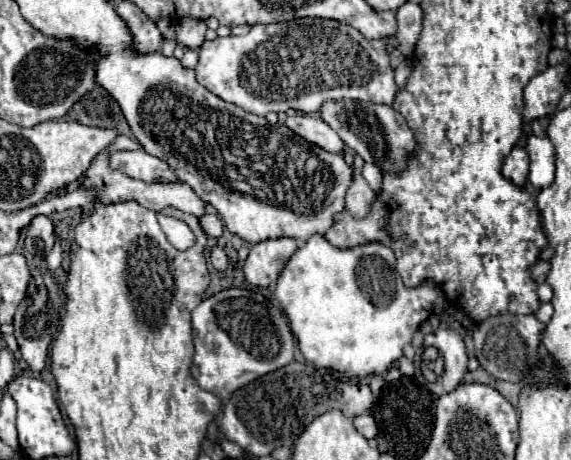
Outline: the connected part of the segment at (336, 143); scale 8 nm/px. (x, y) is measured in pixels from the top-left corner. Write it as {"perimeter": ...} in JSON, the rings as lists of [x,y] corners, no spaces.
{"perimeter":[[[298,113],[298,115],[286,117],[284,125],[288,129],[292,129],[294,133],[298,133],[300,137],[304,137],[306,141],[310,141],[330,153],[342,153],[342,149],[344,149],[344,143],[338,137],[338,133],[330,125],[326,125],[320,117]]]}

